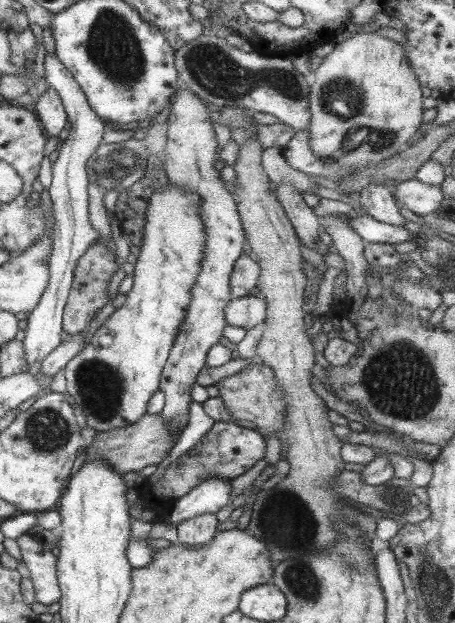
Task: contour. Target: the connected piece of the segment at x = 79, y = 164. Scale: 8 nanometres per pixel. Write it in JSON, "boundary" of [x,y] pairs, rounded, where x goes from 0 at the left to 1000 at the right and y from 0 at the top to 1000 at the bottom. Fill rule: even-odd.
{"boundary":[[[103,85],[97,95],[97,122],[134,157],[149,194],[158,204],[141,217],[130,231],[130,250],[114,265],[114,292],[103,307],[119,334],[121,363],[114,377],[114,404],[105,413],[108,448],[95,474],[86,478],[84,491],[62,509],[64,522],[55,530],[55,578],[62,581],[51,599],[64,596],[68,583],[99,578],[99,573],[136,551],[136,517],[141,494],[147,491],[158,451],[163,449],[169,417],[182,409],[196,393],[218,384],[213,371],[200,361],[193,343],[193,300],[198,295],[191,278],[196,254],[229,230],[229,194],[202,178],[189,152],[176,136],[163,128],[158,117],[125,95],[125,90]]]}

